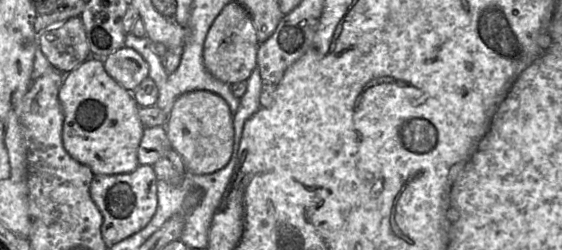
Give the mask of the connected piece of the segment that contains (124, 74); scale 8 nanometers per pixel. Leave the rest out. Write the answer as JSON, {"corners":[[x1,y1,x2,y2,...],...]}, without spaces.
{"corners":[[122,47,104,59,107,73,128,91,134,91,149,76,149,64,136,50]]}

